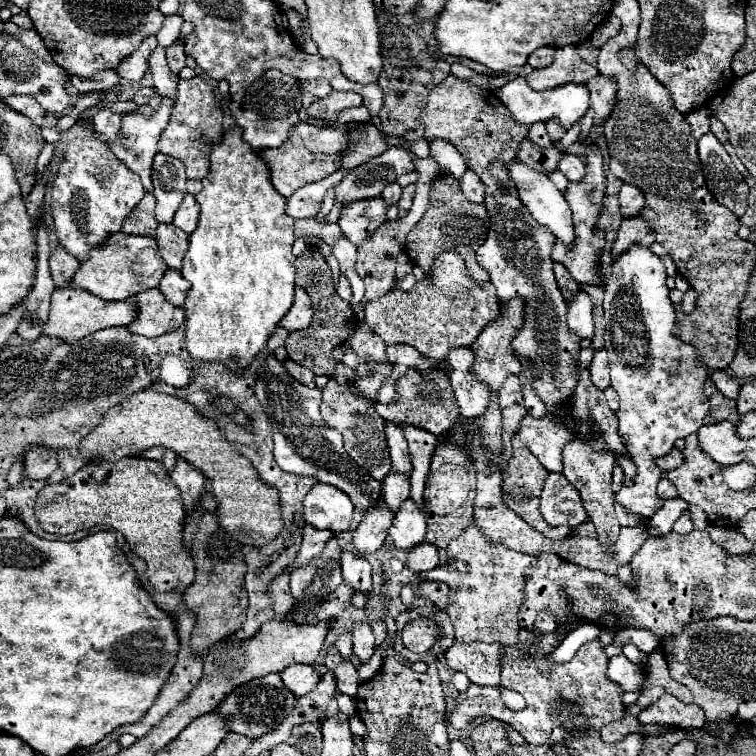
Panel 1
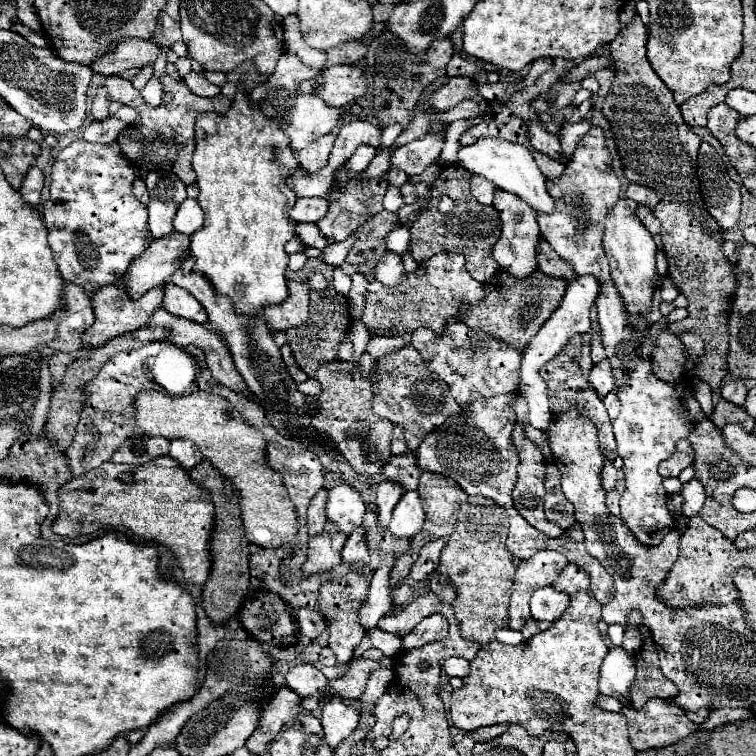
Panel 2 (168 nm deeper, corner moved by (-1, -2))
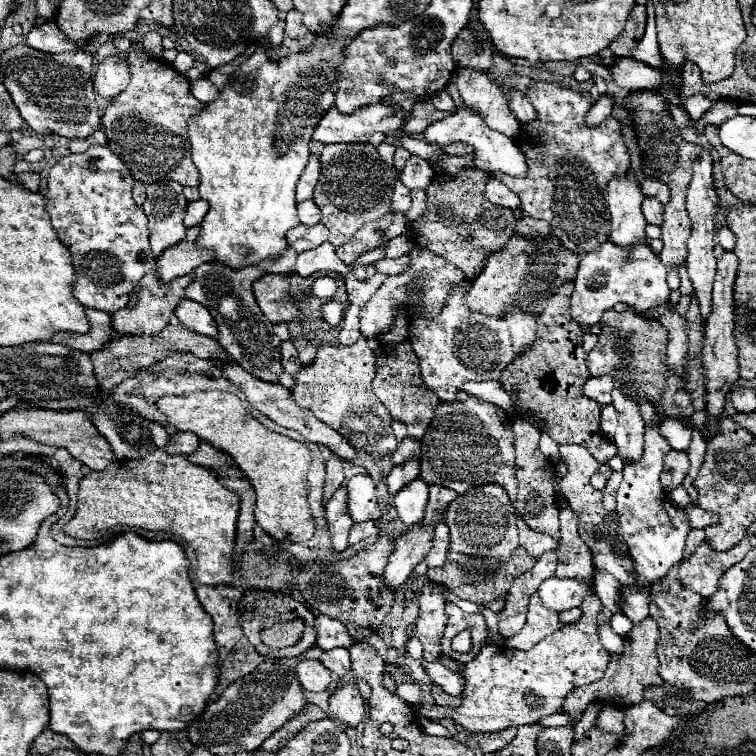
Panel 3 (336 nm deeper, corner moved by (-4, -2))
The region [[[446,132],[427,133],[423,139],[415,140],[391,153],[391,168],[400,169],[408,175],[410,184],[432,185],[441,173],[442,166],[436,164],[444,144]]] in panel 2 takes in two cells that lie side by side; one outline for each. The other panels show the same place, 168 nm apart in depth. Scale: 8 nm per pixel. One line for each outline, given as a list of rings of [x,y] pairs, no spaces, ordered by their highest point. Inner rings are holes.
[[[446,132],[427,133],[423,139],[415,140],[391,153],[391,168],[400,169],[408,177],[418,176],[428,165],[439,158],[444,144]]]
[[[433,162],[432,165],[428,165],[425,171],[418,176],[408,177],[410,184],[425,183],[425,185],[432,185],[432,182],[437,179],[438,173],[441,173],[442,166]]]

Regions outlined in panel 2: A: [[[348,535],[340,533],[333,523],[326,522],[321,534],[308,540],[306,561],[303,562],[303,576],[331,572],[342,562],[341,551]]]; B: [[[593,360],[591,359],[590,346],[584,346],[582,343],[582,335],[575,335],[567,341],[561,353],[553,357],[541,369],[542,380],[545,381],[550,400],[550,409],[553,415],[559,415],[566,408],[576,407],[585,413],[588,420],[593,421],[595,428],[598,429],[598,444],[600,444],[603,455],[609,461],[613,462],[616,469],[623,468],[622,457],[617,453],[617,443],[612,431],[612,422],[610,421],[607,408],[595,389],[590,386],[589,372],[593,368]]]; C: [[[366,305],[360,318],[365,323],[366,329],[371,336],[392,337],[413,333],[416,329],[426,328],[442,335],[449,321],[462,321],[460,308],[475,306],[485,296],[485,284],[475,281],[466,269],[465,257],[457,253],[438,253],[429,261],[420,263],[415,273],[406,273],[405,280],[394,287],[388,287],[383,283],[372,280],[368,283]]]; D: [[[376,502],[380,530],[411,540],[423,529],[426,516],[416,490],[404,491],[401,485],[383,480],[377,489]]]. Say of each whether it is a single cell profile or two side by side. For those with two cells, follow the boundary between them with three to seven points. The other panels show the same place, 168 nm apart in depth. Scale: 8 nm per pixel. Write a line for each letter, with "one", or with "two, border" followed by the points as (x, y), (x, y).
A: one
B: two, border (584, 346), (580, 349), (578, 364), (581, 374), (587, 380)
C: one
D: two, border (404, 491), (392, 509), (388, 529)

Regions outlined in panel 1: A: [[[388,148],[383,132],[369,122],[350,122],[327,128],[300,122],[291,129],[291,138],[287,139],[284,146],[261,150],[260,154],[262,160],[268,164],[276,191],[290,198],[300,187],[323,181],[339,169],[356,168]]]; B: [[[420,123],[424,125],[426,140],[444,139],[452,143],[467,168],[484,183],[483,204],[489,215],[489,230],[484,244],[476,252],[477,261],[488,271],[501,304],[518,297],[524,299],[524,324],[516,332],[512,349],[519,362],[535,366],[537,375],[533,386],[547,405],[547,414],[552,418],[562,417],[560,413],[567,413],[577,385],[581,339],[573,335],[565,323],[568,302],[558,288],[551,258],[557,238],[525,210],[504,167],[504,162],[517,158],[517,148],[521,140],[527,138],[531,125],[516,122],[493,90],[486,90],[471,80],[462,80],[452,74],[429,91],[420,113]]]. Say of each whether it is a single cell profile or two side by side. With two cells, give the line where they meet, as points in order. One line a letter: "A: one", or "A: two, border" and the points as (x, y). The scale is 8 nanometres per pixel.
A: two, border (365, 125), (355, 128), (348, 135), (350, 145), (341, 158), (341, 168)
B: one

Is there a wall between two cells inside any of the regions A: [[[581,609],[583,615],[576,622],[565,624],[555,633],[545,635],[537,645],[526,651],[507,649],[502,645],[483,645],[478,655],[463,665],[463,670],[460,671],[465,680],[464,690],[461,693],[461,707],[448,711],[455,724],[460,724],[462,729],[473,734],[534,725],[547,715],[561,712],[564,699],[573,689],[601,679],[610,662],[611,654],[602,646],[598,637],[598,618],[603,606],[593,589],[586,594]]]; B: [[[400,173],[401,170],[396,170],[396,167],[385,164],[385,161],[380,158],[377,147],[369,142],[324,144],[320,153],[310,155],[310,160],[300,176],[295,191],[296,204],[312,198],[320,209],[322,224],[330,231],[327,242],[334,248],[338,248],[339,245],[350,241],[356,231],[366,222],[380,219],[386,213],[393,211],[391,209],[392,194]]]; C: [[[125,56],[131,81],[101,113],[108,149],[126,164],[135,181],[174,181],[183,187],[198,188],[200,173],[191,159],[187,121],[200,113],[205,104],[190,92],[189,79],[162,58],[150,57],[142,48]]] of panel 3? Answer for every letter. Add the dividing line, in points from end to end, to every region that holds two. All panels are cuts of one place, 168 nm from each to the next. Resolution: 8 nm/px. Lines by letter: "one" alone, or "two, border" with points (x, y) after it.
A: one
B: two, border (319, 153), (319, 175), (312, 191), (312, 197)
C: one

